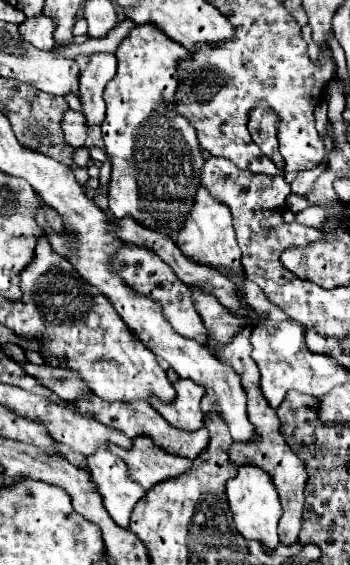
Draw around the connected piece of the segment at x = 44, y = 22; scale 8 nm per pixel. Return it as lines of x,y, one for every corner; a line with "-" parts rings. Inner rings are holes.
38,16
36,20
26,20
20,24
20,36
24,42
38,46
38,50
52,50
54,48
54,40
52,40
52,20

